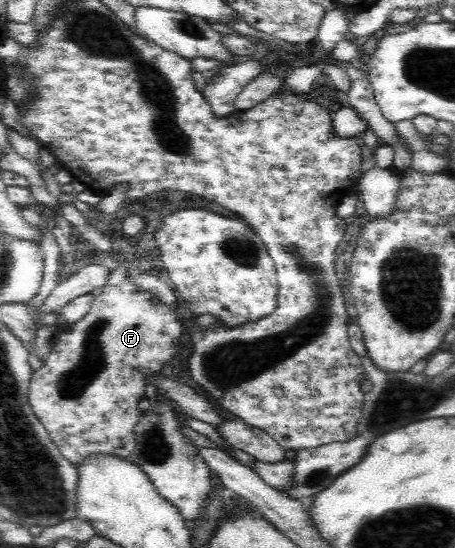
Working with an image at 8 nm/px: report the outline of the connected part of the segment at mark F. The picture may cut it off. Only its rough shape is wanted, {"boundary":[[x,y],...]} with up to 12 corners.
{"boundary":[[136,281],[103,288],[32,374],[62,456],[136,449],[144,376],[185,321]]}

